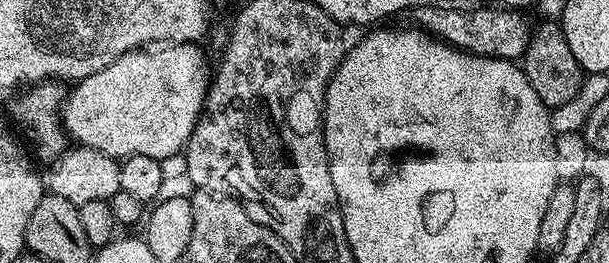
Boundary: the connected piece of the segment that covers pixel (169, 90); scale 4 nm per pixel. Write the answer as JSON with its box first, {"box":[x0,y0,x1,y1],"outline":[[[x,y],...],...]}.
{"box":[62,43,210,162],"outline":[[[199,43],[191,44],[173,44],[171,46],[156,46],[151,50],[137,50],[135,52],[127,52],[114,62],[110,62],[110,66],[106,66],[102,70],[98,70],[94,74],[90,74],[84,80],[79,81],[75,85],[73,92],[67,93],[66,99],[62,105],[62,123],[65,133],[69,137],[76,139],[77,145],[85,148],[93,148],[107,156],[115,156],[123,158],[133,156],[134,154],[146,154],[146,158],[154,158],[161,162],[168,162],[171,156],[179,157],[184,149],[188,146],[188,139],[194,130],[194,126],[200,120],[200,113],[204,110],[204,102],[208,97],[210,87],[210,66],[204,61],[204,52],[200,49]]]}

